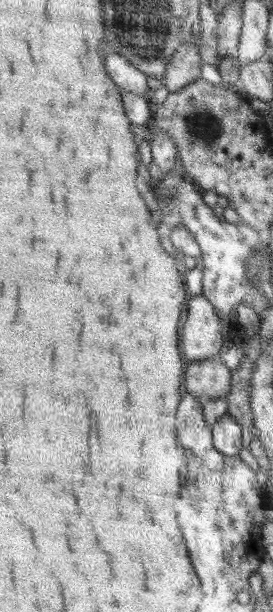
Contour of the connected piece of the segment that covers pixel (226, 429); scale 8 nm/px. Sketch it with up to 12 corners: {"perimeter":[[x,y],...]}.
{"perimeter":[[226,413],[210,425],[213,446],[238,456],[242,427]]}

